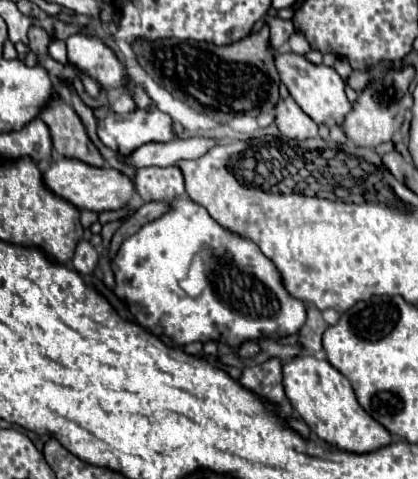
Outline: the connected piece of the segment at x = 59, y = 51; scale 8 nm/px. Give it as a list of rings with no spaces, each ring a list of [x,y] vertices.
[[[55,40],[48,45],[48,53],[51,57],[61,64],[68,64],[66,44],[62,40]]]

